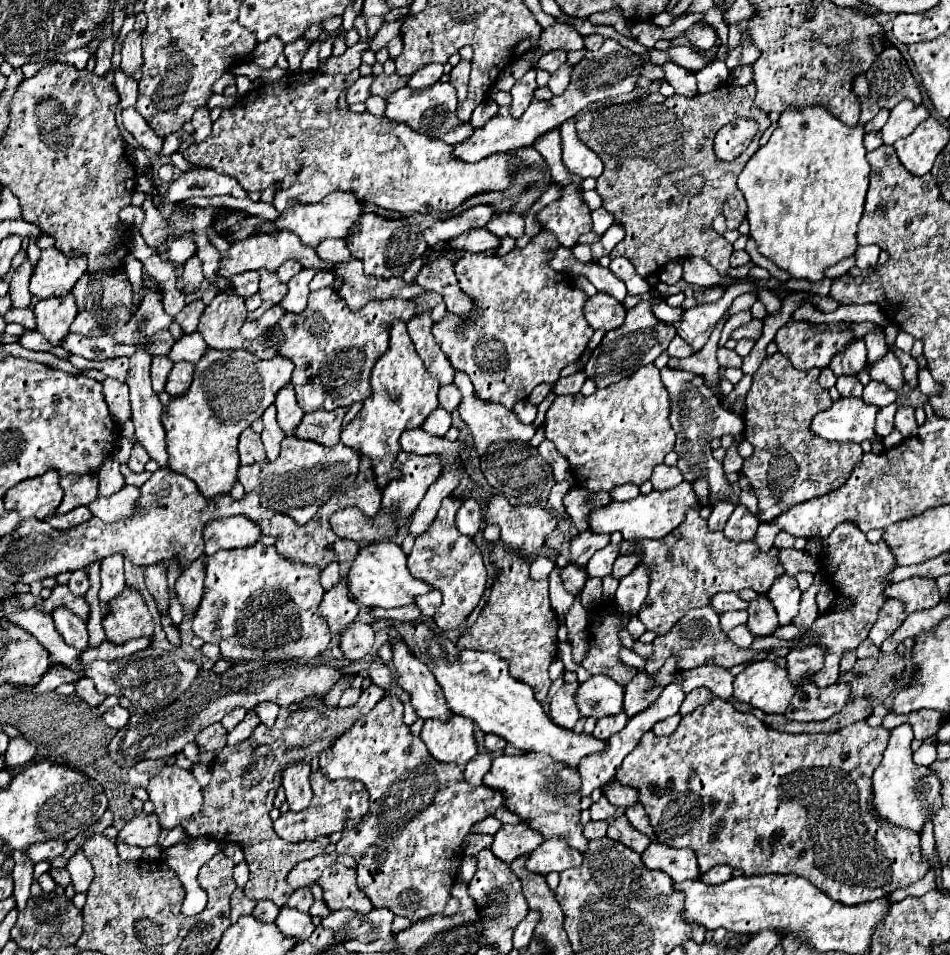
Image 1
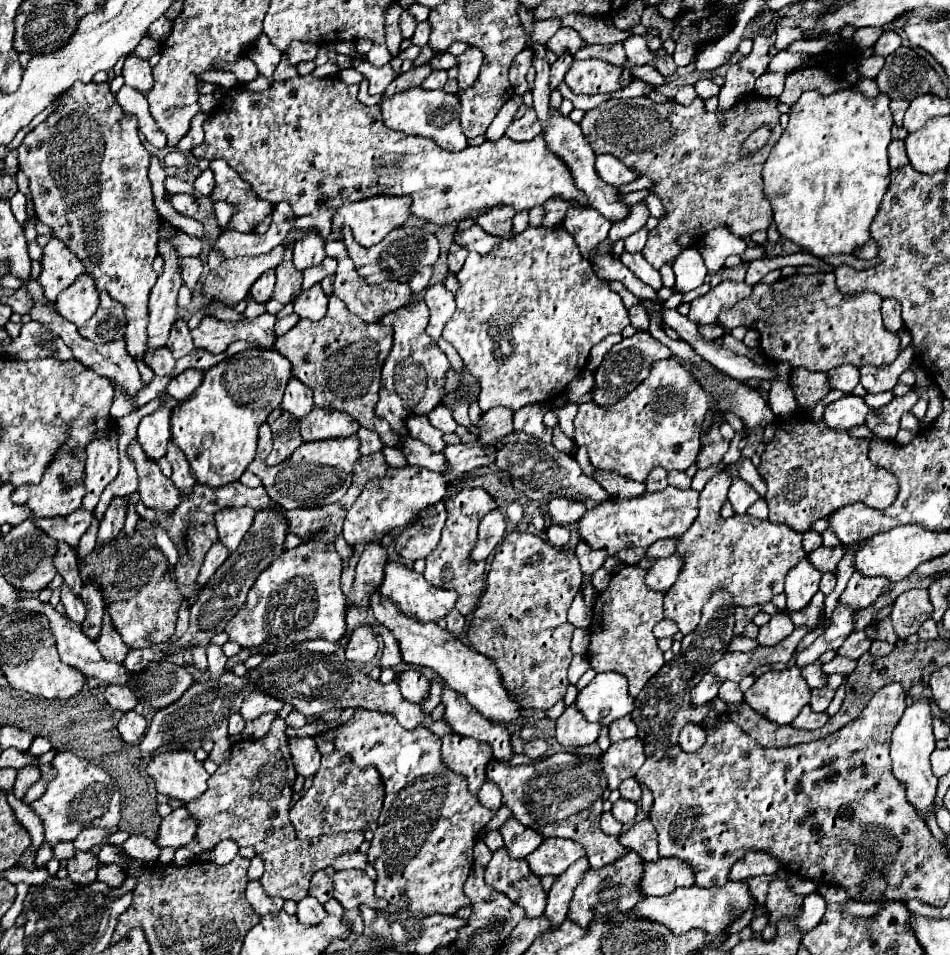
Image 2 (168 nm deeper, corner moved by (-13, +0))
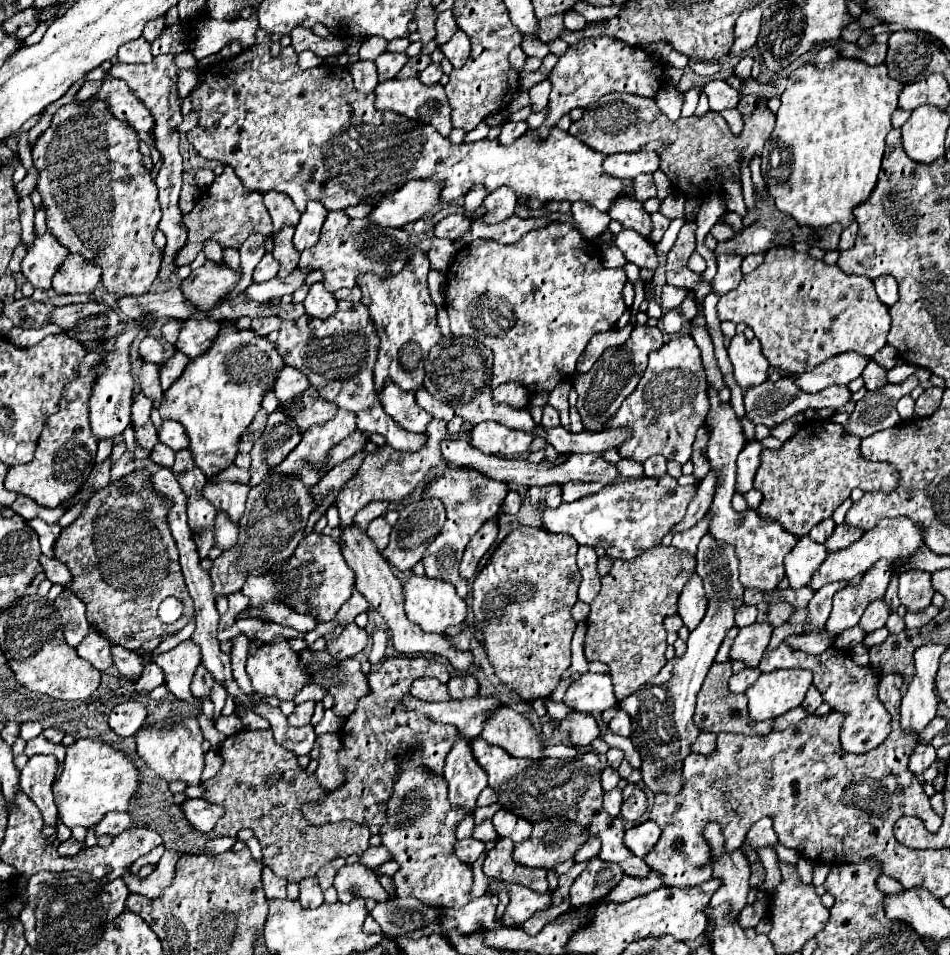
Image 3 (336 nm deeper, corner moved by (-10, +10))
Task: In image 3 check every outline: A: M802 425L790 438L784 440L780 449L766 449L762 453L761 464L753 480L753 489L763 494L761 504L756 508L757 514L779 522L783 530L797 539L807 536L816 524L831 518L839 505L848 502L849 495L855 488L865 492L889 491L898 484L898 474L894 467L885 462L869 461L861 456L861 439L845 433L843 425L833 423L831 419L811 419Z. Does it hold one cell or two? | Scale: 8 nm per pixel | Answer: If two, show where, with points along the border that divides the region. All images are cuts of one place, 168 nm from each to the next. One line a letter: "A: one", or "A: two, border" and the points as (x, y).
A: one

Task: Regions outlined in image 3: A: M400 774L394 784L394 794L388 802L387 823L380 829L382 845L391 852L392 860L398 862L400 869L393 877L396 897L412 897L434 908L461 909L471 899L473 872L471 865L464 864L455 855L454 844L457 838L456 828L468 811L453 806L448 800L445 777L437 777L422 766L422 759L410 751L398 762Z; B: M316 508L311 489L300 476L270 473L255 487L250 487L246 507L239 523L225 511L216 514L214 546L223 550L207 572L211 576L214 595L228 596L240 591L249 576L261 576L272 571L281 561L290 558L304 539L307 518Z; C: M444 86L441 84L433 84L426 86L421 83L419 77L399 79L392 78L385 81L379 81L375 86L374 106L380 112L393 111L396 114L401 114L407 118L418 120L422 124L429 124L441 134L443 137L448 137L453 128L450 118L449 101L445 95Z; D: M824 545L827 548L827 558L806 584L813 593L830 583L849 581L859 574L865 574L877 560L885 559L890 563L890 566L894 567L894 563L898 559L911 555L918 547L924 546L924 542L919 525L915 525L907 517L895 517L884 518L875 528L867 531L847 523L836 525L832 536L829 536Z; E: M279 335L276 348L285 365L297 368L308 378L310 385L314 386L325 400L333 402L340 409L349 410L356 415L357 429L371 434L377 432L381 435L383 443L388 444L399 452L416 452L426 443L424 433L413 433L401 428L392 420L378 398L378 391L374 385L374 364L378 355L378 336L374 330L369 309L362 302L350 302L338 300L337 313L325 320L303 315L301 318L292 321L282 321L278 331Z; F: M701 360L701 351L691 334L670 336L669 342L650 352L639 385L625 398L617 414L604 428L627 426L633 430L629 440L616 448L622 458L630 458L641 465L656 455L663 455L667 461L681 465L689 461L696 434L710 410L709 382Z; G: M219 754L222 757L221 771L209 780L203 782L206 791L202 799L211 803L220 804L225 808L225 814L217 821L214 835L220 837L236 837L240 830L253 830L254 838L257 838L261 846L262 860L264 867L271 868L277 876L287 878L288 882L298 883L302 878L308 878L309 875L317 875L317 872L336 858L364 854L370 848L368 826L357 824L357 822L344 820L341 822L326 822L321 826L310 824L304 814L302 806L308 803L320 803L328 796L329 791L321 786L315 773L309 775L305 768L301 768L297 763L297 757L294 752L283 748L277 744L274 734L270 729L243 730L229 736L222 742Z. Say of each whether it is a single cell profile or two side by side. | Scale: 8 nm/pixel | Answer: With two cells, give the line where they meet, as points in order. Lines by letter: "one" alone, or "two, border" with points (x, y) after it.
A: one
B: two, border (238, 523), (236, 541), (223, 551)
C: one
D: two, border (865, 531), (847, 547), (842, 547), (828, 553)
E: one
F: one
G: one

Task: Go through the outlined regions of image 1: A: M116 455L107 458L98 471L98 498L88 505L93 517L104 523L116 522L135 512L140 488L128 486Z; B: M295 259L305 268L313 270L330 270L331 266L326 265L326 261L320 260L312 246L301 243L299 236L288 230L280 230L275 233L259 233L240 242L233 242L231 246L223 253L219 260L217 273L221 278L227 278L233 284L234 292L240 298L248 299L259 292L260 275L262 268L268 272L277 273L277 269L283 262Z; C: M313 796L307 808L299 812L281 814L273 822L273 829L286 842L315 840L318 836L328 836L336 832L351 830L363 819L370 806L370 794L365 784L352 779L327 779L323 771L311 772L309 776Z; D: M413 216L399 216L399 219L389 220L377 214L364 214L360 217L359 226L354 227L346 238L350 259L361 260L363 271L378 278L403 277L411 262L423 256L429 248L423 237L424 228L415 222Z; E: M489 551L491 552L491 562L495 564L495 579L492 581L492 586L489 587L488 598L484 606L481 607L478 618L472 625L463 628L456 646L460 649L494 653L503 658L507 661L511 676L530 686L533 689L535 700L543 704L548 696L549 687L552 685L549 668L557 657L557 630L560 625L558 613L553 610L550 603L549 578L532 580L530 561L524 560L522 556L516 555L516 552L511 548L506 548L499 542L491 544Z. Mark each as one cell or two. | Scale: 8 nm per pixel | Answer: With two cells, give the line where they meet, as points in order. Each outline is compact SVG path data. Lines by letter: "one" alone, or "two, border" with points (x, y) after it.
A: two, border (126, 485), (112, 494), (98, 497)
B: two, border (258, 271), (242, 271), (230, 280)
C: one
D: one
E: one

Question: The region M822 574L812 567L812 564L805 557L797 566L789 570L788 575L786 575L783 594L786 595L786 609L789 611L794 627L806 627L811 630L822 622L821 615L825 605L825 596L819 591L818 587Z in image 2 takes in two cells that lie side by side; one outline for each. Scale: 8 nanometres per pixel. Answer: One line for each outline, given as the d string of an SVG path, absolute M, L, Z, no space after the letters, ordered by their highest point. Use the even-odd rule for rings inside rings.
M806 557L789 570L785 579L783 594L786 595L786 609L789 612L800 612L814 594L819 591L818 583L823 573L812 567Z
M820 591L816 592L810 603L806 605L806 608L803 608L800 612L789 612L794 627L806 627L809 630L815 629L822 622L821 615L823 614L824 605L824 594Z

